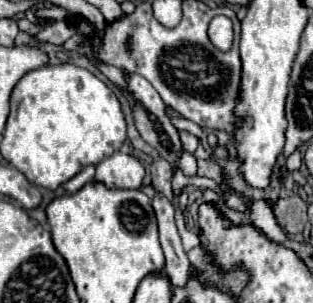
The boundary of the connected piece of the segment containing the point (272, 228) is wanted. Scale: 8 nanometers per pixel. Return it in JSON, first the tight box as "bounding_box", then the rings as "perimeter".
{"bounding_box":[251,201,287,244],"perimeter":[[[265,201],[253,203],[253,215],[251,217],[253,217],[257,228],[261,229],[272,241],[281,244],[287,239],[285,231],[280,228],[275,217],[273,217],[269,203],[265,203]]]}

